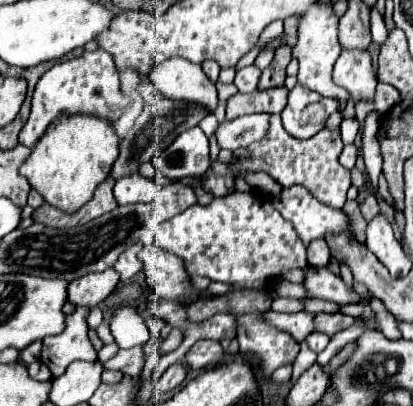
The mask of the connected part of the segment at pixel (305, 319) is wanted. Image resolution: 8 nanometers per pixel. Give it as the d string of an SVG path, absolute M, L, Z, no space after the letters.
M266 310L264 312L264 320L270 326L282 328L284 332L290 332L294 338L304 340L310 332L314 332L314 324L312 324L312 314L306 312L296 312L296 314L284 314L284 312L274 312L274 310Z

